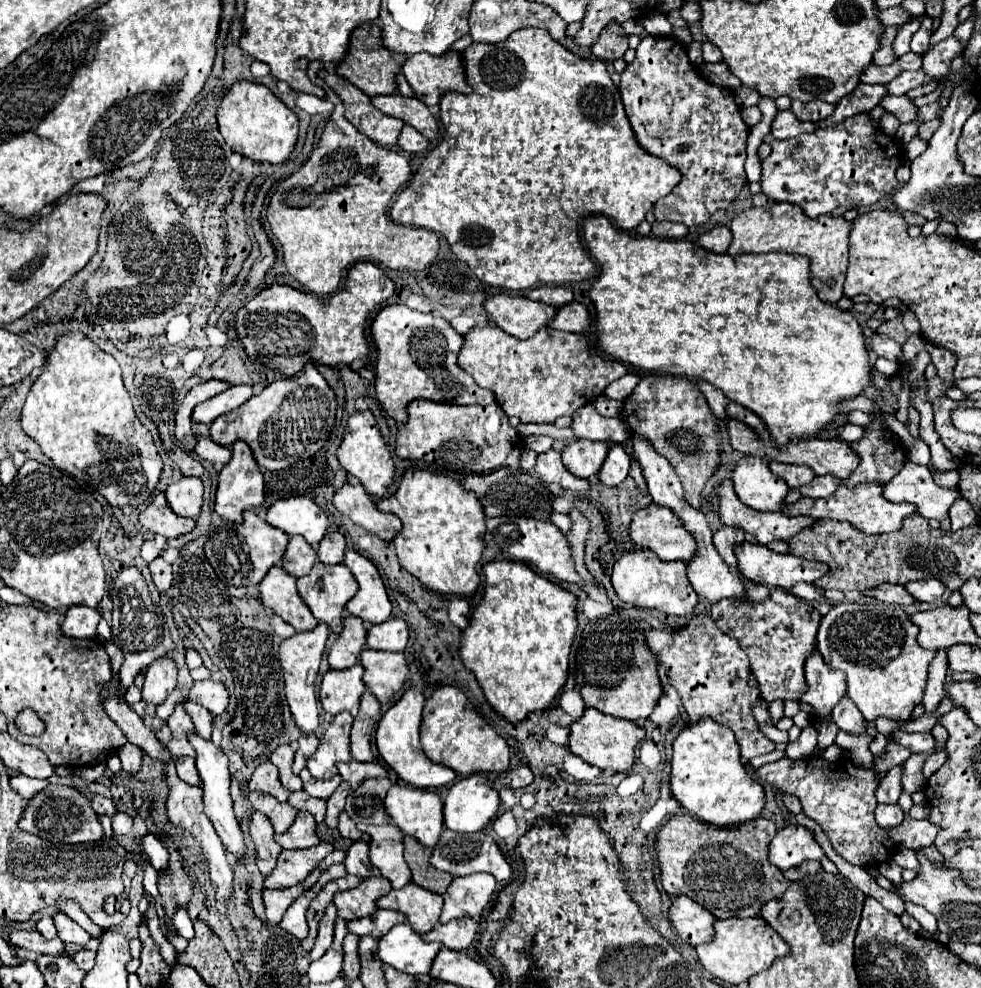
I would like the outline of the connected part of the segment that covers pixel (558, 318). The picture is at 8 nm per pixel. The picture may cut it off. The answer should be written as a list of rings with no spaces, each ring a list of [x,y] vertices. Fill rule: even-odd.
[[[569,302],[561,308],[557,308],[557,314],[551,322],[547,322],[549,328],[565,330],[565,332],[583,332],[589,326],[589,314],[587,308],[579,302]]]

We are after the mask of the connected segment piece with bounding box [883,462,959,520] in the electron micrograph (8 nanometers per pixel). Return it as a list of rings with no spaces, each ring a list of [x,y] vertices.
[[[907,462],[903,470],[885,484],[883,496],[889,502],[907,502],[917,508],[927,520],[943,520],[959,492],[955,488],[941,488],[933,482],[927,466]]]

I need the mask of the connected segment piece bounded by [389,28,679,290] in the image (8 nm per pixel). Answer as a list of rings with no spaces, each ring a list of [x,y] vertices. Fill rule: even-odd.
[[[541,28],[517,30],[499,44],[471,44],[461,52],[461,60],[467,74],[467,84],[475,90],[471,94],[447,92],[441,96],[439,116],[445,126],[443,144],[437,144],[425,156],[411,184],[399,192],[395,204],[389,210],[391,220],[403,226],[409,224],[409,226],[419,226],[419,228],[443,234],[449,242],[451,252],[457,256],[457,260],[467,262],[471,272],[481,282],[497,288],[531,290],[535,284],[567,284],[567,282],[581,282],[581,280],[595,278],[595,272],[597,272],[595,264],[589,260],[579,240],[579,220],[585,214],[601,214],[613,220],[621,230],[633,230],[645,218],[645,214],[655,206],[655,202],[667,196],[671,188],[675,188],[675,184],[679,184],[679,172],[675,172],[675,168],[667,168],[663,160],[655,160],[655,156],[643,152],[643,148],[635,144],[635,134],[631,132],[631,124],[625,116],[619,90],[611,82],[605,62],[601,60],[591,62],[575,56],[559,42],[551,40],[551,36],[547,36],[547,32],[543,32]],[[489,262],[493,262],[495,268],[489,268],[487,266]]]

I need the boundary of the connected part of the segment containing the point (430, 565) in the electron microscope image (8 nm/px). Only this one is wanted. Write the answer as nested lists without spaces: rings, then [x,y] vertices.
[[[409,468],[401,476],[397,492],[381,498],[377,510],[391,512],[403,522],[401,532],[393,538],[399,562],[425,588],[439,594],[473,596],[479,588],[477,564],[481,560],[485,516],[481,504],[469,492],[463,492],[459,480],[441,472]]]

